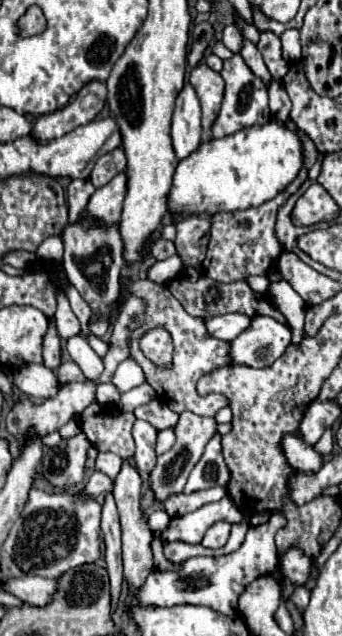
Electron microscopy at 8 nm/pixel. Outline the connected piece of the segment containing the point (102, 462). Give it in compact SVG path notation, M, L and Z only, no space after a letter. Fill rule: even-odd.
M99 453L97 455L97 461L95 461L95 469L99 469L101 473L105 473L107 477L115 479L117 477L117 471L121 469L121 457L119 455L113 455L113 453Z

